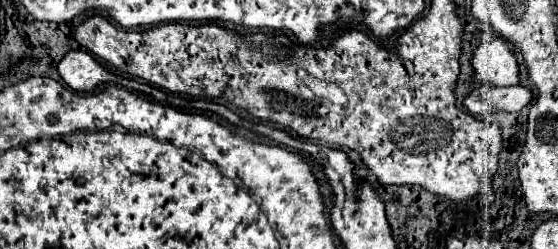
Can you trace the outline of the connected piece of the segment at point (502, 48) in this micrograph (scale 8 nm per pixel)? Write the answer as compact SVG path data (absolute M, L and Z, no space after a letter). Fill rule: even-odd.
M497 38L493 42L481 42L475 48L471 66L473 66L475 78L481 84L513 86L519 82L517 60L513 56L509 42L505 42L503 38Z

